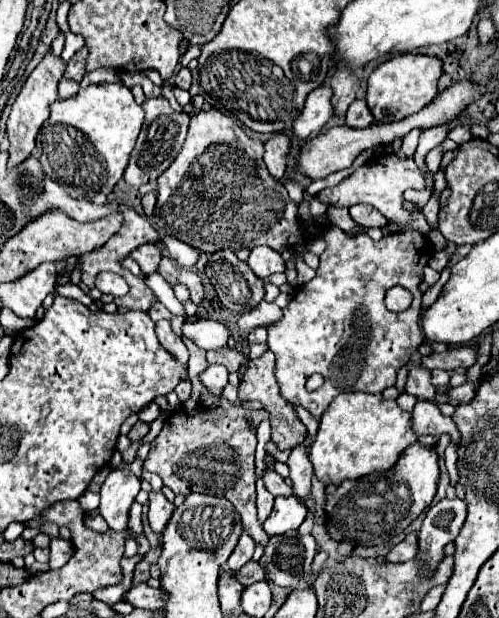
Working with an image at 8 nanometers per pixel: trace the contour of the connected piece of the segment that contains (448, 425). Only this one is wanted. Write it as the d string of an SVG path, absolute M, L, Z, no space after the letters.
M417 401L413 413L411 413L411 429L417 437L423 435L441 435L443 431L449 431L454 443L459 443L460 433L451 417L443 417L437 403L433 401Z

